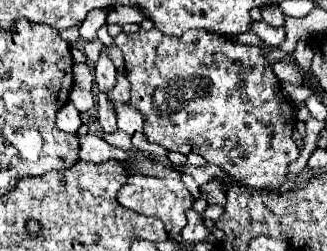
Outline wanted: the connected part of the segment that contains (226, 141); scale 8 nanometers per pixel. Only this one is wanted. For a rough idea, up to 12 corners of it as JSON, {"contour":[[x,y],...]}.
{"contour":[[121,32],[149,142],[273,190],[295,112],[259,46]]}

